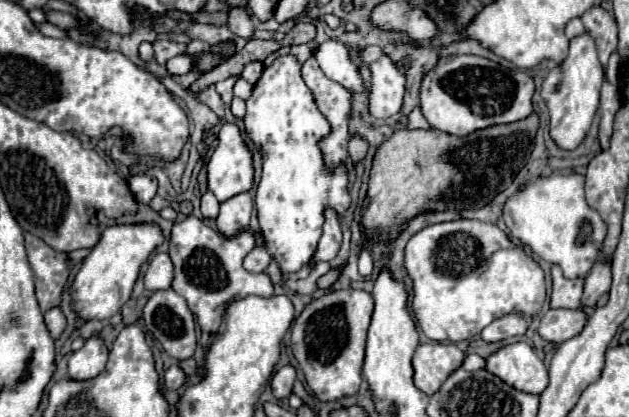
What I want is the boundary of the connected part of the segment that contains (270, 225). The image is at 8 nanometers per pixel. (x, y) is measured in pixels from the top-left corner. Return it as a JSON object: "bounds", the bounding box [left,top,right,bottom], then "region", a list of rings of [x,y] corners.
{"bounds":[245,55,351,273],"region":[[[295,55],[277,57],[263,69],[253,93],[247,99],[245,135],[259,147],[263,157],[263,173],[257,187],[255,207],[265,237],[265,247],[279,263],[283,273],[295,273],[307,265],[321,239],[325,211],[333,209],[343,219],[351,207],[347,191],[349,169],[341,161],[331,169],[325,163],[319,143],[329,137],[331,123],[321,115],[313,91],[301,79],[301,63]]]}

